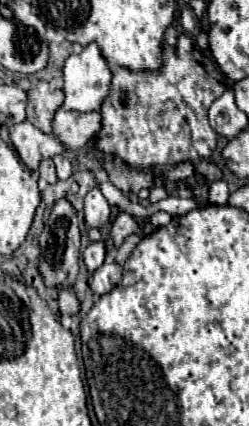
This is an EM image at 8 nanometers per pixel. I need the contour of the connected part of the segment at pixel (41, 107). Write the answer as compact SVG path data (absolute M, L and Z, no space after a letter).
M38 81L36 89L28 93L28 107L26 107L26 115L28 121L38 127L40 131L44 131L46 135L54 137L54 129L52 129L52 117L56 113L56 109L60 109L60 105L64 103L64 91L62 89L52 89L50 83L46 81Z

